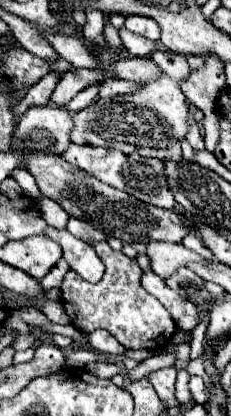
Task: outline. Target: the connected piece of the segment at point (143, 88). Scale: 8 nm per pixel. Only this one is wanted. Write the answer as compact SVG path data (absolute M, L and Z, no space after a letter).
M157 50L149 58L159 66L159 78L137 82L137 90L131 94L99 98L89 108L73 114L75 128L71 132L71 142L181 162L181 138L189 132L189 100L179 84L183 78L189 78L191 68L185 56L173 54L171 50Z

